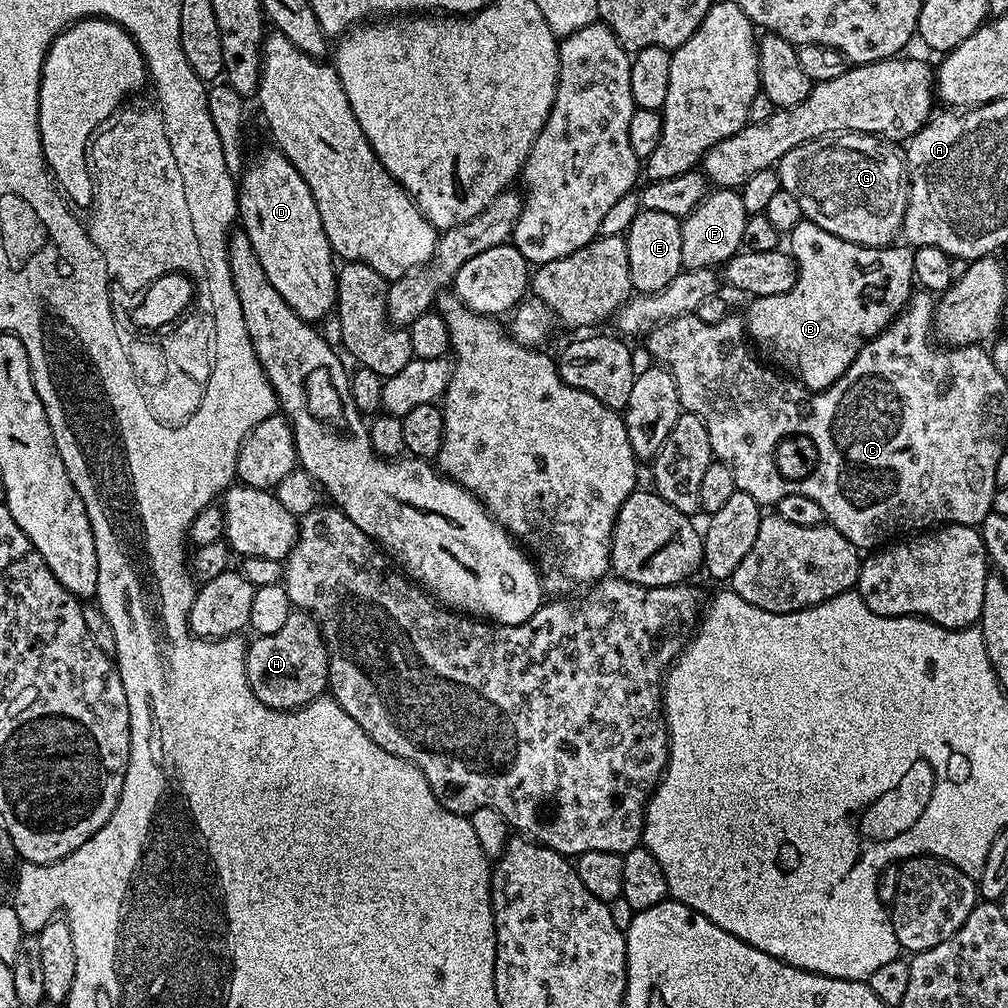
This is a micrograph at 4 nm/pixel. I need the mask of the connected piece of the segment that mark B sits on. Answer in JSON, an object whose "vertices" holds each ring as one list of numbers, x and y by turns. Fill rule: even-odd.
{"vertices":[[801,219,800,224,792,228,790,239,790,254,800,269,798,282,794,282,794,286,786,294,757,296,749,303,752,305,748,308,748,316,746,315,746,336,765,361,771,362,815,394,838,382,838,378,846,374,864,345,879,332,885,332,888,325,907,308,914,295,913,249,908,246,862,246,838,238,822,230,822,226,818,226,813,220,805,219]]}

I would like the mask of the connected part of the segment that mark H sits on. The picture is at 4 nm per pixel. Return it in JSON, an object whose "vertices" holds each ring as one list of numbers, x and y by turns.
{"vertices":[[293,610,286,618,286,626,278,630,278,634,256,636,253,644,247,645,246,678,250,682,252,692,271,708,291,710,301,708,312,700,319,700,329,691,328,687,328,647,324,644,324,633,319,624,306,612]]}

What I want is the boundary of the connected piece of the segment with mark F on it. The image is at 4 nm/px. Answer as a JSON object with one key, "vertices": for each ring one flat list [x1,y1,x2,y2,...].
{"vertices":[[721,188,709,191,704,199,690,215,683,217,680,229,682,230,682,262,684,268,716,268,728,263,731,256,736,255,742,248,742,230,746,230,746,222,750,213,746,206,742,206,739,191,731,188]]}

